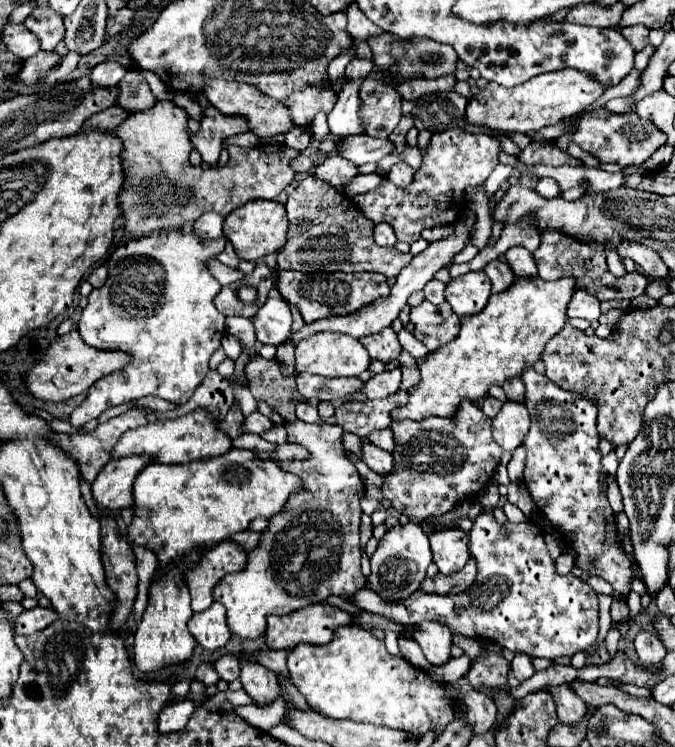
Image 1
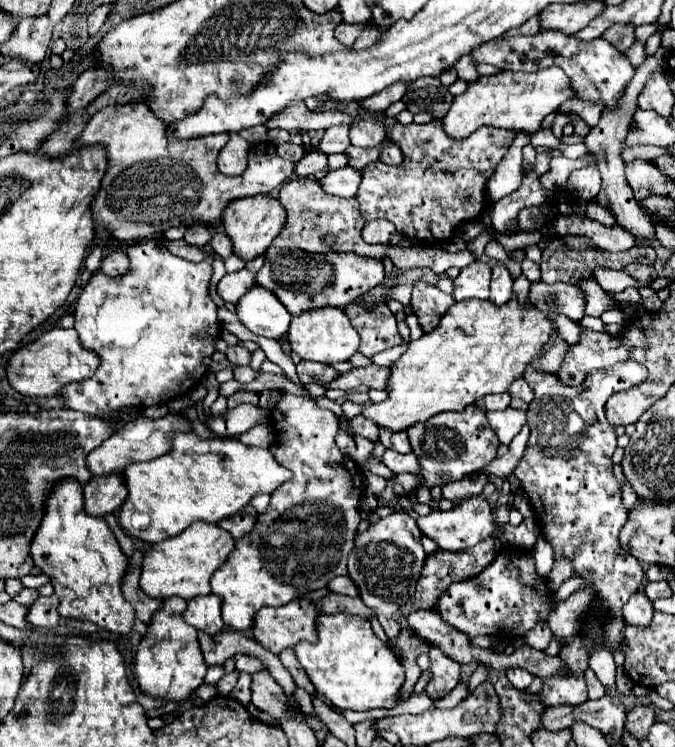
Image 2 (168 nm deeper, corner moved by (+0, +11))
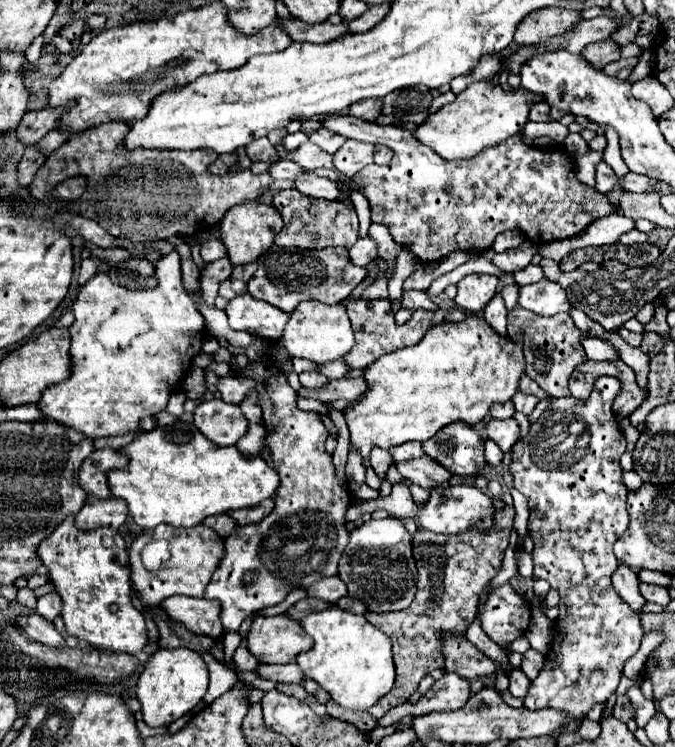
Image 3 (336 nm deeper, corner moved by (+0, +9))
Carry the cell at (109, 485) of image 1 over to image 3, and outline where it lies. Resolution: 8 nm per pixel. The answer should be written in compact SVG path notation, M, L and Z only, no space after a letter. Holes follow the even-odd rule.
M92 494L86 498L82 510L76 514L76 526L80 530L94 530L100 526L120 528L128 516L128 506L120 498L94 498Z

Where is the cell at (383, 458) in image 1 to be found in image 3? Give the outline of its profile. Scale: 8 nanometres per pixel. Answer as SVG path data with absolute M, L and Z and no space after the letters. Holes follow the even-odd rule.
M428 456L398 462L396 468L406 480L412 480L412 484L418 484L422 488L432 488L452 478L452 474L446 468L442 468L438 462L434 462Z

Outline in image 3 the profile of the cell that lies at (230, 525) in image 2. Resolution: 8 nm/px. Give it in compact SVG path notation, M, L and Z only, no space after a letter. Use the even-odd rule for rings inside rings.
M218 514L214 518L206 518L206 524L210 528L214 528L222 538L228 538L238 528L238 522L234 522L234 518L228 518L228 514Z

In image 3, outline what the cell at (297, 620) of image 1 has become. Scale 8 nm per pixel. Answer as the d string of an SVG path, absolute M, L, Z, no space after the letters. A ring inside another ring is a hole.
M256 616L248 632L248 650L264 664L288 664L300 652L312 648L312 638L302 632L298 620L278 616Z

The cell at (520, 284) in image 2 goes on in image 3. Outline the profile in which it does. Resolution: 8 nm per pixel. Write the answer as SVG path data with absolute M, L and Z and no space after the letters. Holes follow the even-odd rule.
M514 306L508 312L508 334L514 338L514 328L538 328L534 332L532 338L528 338L526 346L524 346L524 356L526 356L526 374L536 380L540 384L540 388L544 388L550 396L570 396L568 390L568 378L572 374L572 370L586 360L586 354L582 350L580 338L584 338L586 334L580 332L570 314L556 314L552 318L542 318L534 312L524 310L522 306Z

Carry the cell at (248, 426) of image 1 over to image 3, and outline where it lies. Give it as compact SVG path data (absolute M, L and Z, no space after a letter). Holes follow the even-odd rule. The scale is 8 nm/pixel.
M222 400L202 402L194 410L194 424L218 446L236 444L248 432L248 418L242 414L240 406Z

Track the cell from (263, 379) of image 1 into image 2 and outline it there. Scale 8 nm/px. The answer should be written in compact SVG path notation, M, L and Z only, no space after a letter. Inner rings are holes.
M228 346L224 354L236 366L248 366L250 364L250 352L246 348L242 348L242 346Z

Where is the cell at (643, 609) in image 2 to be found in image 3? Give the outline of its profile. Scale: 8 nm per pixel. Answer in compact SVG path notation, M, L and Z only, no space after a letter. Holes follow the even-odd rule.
M620 564L618 570L616 570L614 576L612 576L612 582L614 582L616 592L628 602L628 606L630 606L636 614L640 614L640 612L642 612L642 606L646 604L646 600L644 600L642 594L640 594L640 588L638 588L640 582L638 582L636 572L630 570L628 566Z

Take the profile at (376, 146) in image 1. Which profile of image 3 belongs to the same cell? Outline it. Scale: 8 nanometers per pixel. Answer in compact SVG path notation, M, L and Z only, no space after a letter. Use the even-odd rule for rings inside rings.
M320 128L320 130L316 130L316 132L310 134L310 140L312 140L316 146L320 146L322 150L326 150L328 154L336 154L338 148L344 144L346 138L340 136L340 134L334 134L334 132L326 130L326 128Z

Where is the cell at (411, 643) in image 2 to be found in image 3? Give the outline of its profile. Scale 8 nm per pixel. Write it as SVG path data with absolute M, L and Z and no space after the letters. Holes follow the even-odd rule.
M506 506L496 512L496 530L490 534L460 534L460 536L444 536L426 530L418 530L412 536L414 558L418 566L418 592L414 602L400 612L368 612L366 618L370 624L380 628L392 642L394 664L396 664L396 684L390 694L386 694L378 704L374 704L368 714L374 718L382 718L386 710L404 704L418 688L420 680L428 670L444 668L444 658L440 652L440 634L452 632L464 636L466 628L476 618L476 606L480 592L490 584L490 580L498 574L504 558L504 550L508 546L510 528L514 520L514 506Z

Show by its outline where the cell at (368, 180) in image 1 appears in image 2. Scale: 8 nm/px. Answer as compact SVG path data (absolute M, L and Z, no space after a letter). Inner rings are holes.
M350 166L330 172L326 178L320 180L320 188L330 196L352 198L358 192L358 184L362 180L362 170L354 170Z

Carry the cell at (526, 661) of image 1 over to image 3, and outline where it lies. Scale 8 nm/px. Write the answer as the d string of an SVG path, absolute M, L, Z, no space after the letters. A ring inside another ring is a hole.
M514 668L514 670L508 674L508 678L510 678L510 694L512 694L514 698L524 698L526 692L528 692L528 686L530 686L528 676L526 676L520 668Z

